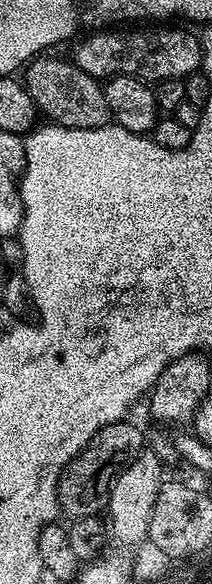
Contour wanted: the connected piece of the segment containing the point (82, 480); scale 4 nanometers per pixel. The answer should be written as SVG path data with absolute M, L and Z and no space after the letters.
M131 420L115 421L93 437L92 441L84 448L71 463L64 468L64 474L56 488L60 500L60 513L68 519L82 517L96 517L105 512L108 496L116 477L145 448L145 434L136 425L131 425Z

